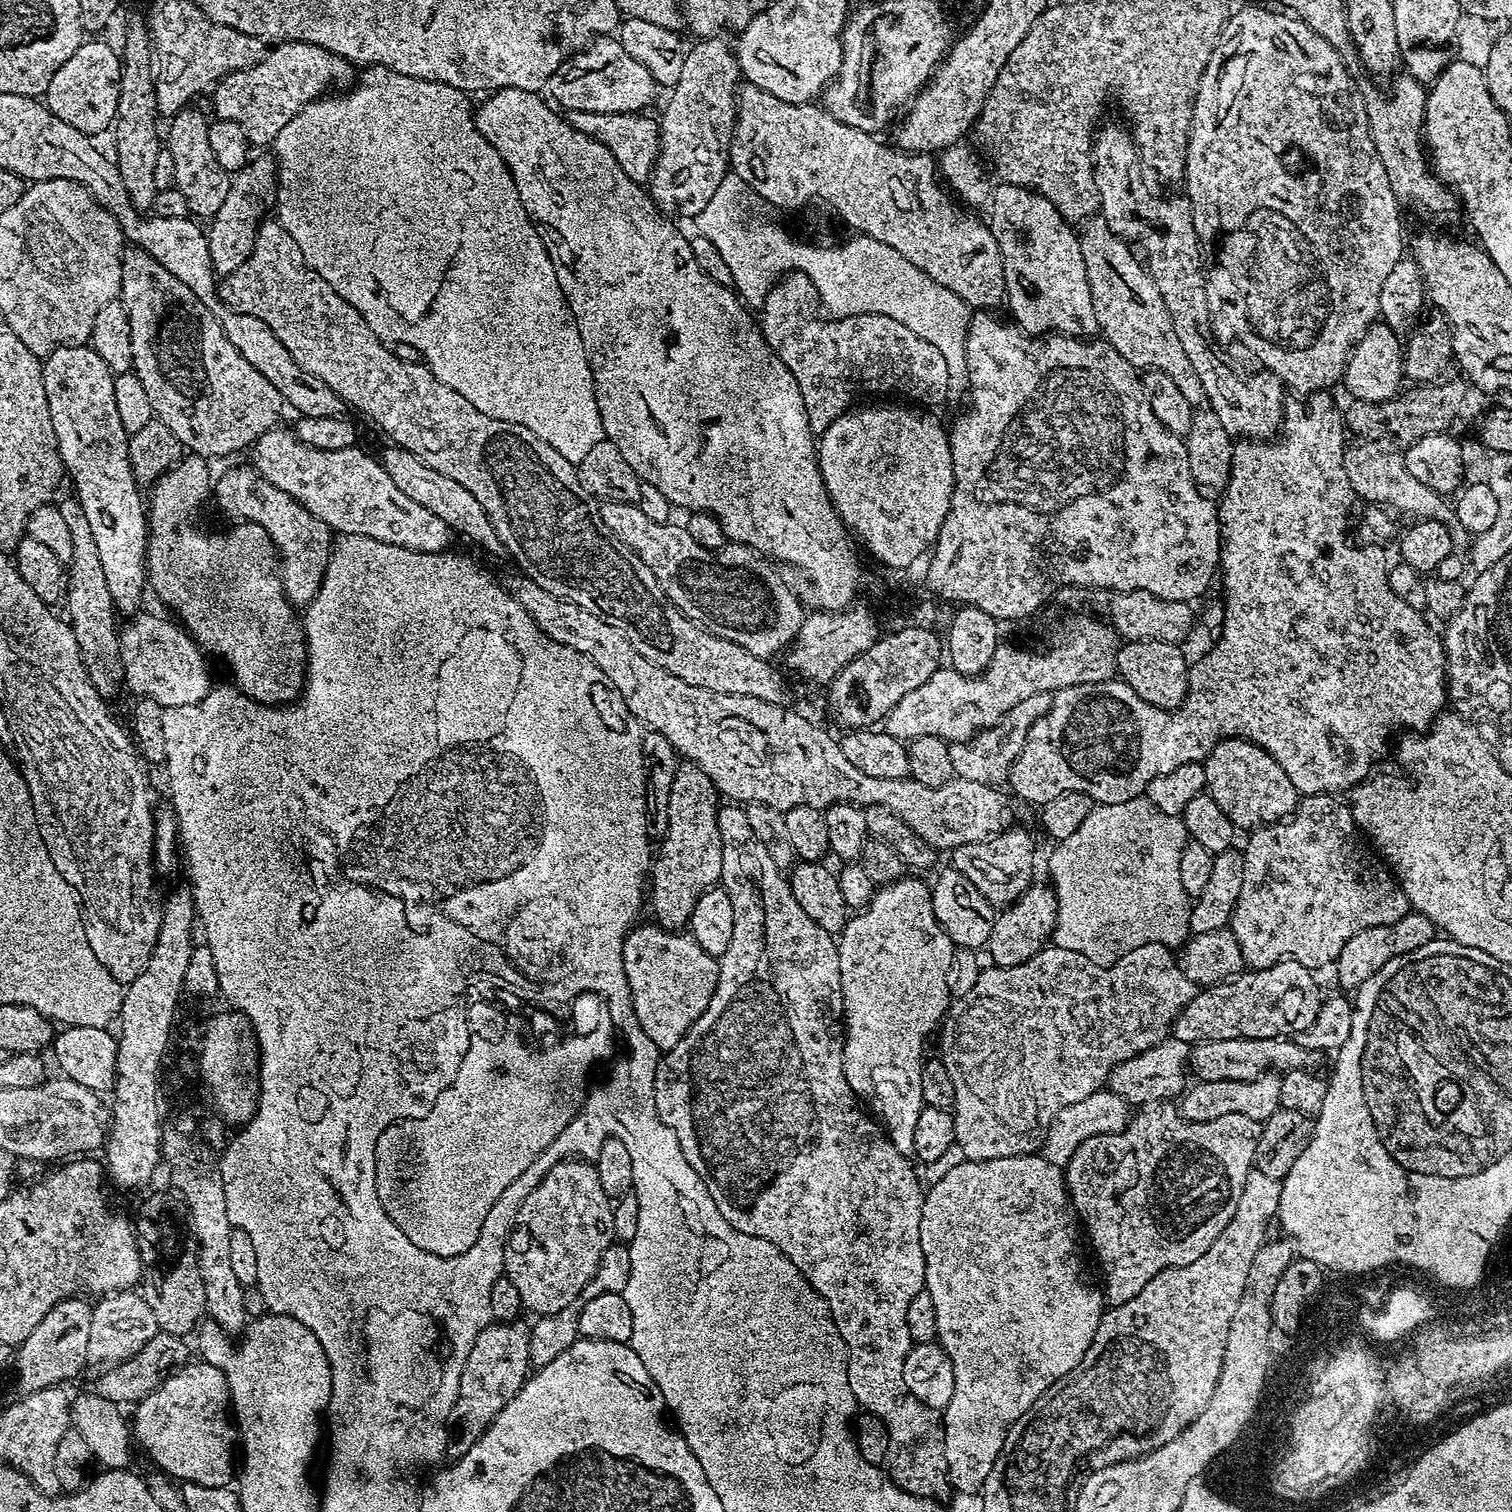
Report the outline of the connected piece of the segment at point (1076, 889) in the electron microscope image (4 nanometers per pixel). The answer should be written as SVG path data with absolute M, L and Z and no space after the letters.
M1146 798L1093 806L1082 826L1070 838L1059 841L1048 860L1052 867L1050 884L1056 889L1058 902L1055 947L1074 950L1090 962L1107 966L1143 944L1179 945L1190 932L1190 897L1179 882L1179 858L1188 843L1183 819L1162 814Z

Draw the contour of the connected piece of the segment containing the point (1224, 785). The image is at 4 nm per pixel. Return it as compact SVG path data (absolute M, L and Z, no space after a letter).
M1233 738L1216 744L1203 761L1206 774L1206 792L1229 816L1237 830L1255 830L1279 824L1291 817L1298 807L1298 793L1294 782L1286 778L1286 770L1265 748L1251 740Z

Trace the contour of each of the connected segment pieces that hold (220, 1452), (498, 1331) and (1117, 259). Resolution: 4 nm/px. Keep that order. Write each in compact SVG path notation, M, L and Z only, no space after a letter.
M189 1362L179 1370L172 1372L171 1375L161 1384L160 1388L151 1393L140 1403L135 1405L136 1422L134 1418L134 1436L141 1444L148 1448L151 1454L158 1460L159 1469L166 1473L169 1477L175 1478L180 1482L191 1482L194 1484L201 1484L202 1486L222 1486L223 1488L229 1487L233 1483L232 1480L232 1432L234 1436L234 1424L230 1419L230 1395L228 1392L228 1383L222 1374L222 1370L218 1370L214 1366L205 1364L203 1362Z
M493 1322L482 1330L466 1358L466 1366L462 1370L460 1379L460 1390L456 1398L456 1407L454 1409L455 1419L460 1419L454 1428L454 1439L450 1444L450 1452L453 1457L459 1458L468 1453L472 1446L478 1442L478 1438L487 1428L496 1420L500 1411L508 1405L522 1390L525 1380L530 1375L532 1363L530 1362L530 1328L524 1322L513 1322L510 1324L501 1324Z
M1103 223L1091 224L1087 225L1089 228L1085 232L1079 233L1079 238L1094 314L1103 339L1108 341L1111 348L1118 350L1118 354L1122 354L1122 358L1126 358L1133 368L1166 374L1174 380L1174 386L1178 386L1186 402L1193 406L1203 405L1202 382L1198 374L1194 374L1190 358L1186 358L1182 346L1178 346L1178 334L1174 334L1166 302L1162 294L1158 294L1154 278L1128 241L1114 235Z

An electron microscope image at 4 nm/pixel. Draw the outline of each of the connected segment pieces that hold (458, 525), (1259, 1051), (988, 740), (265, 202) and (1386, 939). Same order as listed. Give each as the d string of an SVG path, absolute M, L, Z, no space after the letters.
M388 446L382 455L384 469L390 474L394 486L402 490L408 498L414 498L420 506L426 506L430 514L438 514L442 522L446 522L453 533L469 536L476 544L481 544L488 552L504 552L504 544L498 538L486 510L482 510L482 505L478 503L478 498L466 490L466 486L461 486L458 482L453 482L451 478L446 478L446 474L438 474L438 470L430 470L414 454L410 454L405 448Z
M1277 1038L1274 1040L1205 1040L1193 1047L1190 1052L1190 1068L1195 1079L1200 1082L1251 1082L1267 1076L1273 1070L1280 1074L1300 1069L1315 1069L1317 1053L1308 1052L1298 1046L1295 1039Z
M1039 692L1036 695L1031 695L1030 698L1026 698L1026 701L1020 703L1009 715L1008 720L1012 724L1001 737L998 729L991 728L977 733L973 742L953 743L950 746L953 773L961 780L979 782L992 787L1005 783L1011 772L1012 763L1016 761L1024 747L1029 729L1049 712L1052 697L1051 693Z
M271 155L249 159L248 163L232 176L232 185L226 194L226 202L222 202L218 214L211 217L207 225L208 245L210 246L210 262L217 277L223 278L234 274L246 258L254 250L256 235L260 225L269 215L268 207L278 200L278 169Z
M1415 910L1409 911L1408 915L1390 926L1374 926L1362 930L1354 934L1354 938L1350 938L1350 942L1346 942L1346 946L1342 948L1342 954L1334 965L1336 980L1344 988L1358 990L1366 981L1374 978L1376 971L1386 966L1386 962L1410 954L1416 948L1426 946L1430 941L1437 939L1437 936L1436 924Z

